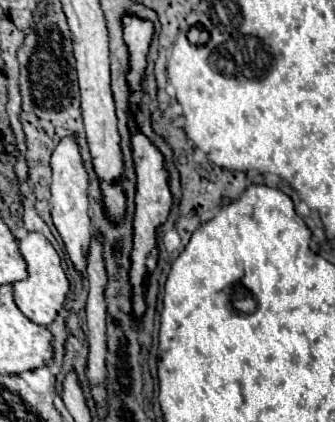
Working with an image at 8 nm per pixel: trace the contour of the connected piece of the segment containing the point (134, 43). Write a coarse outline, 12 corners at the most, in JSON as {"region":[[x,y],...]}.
{"region":[[139,18],[123,20],[125,44],[131,52],[131,104],[141,100],[145,56],[153,24]]}

